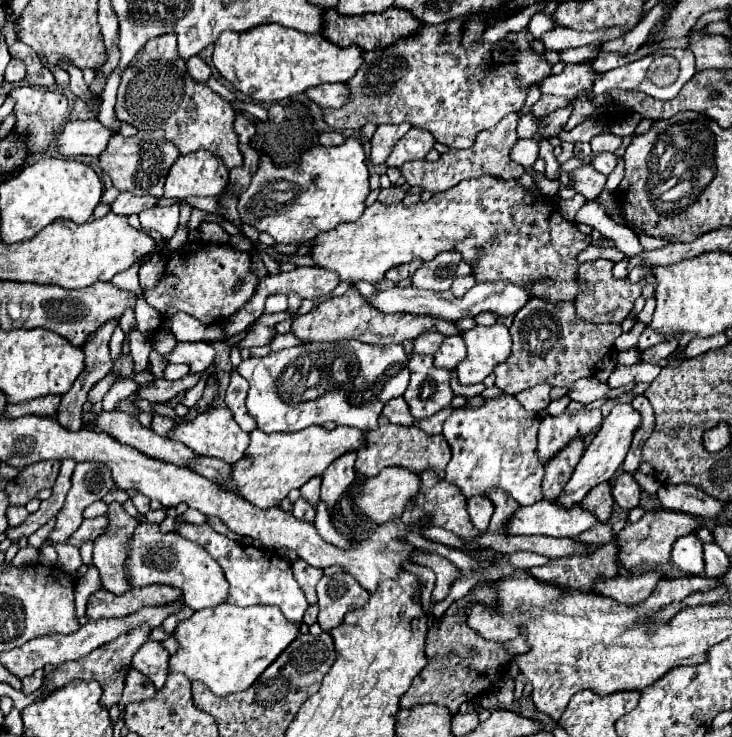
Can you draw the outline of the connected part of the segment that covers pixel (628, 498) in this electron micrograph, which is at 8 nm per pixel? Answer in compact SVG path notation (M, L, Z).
M622 472L614 478L614 482L610 480L610 494L620 508L632 510L640 504L640 486L636 484L632 474Z

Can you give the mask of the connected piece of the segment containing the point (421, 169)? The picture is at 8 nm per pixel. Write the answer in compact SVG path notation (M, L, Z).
M508 114L508 116L504 116L504 120L500 120L500 124L496 124L496 128L480 132L480 136L476 138L476 144L472 148L468 148L468 150L448 150L436 162L414 160L414 162L404 164L400 168L400 172L410 186L418 186L418 188L428 190L432 194L444 192L444 190L456 186L458 182L462 182L466 178L480 178L480 176L486 176L486 174L496 176L496 178L504 178L504 180L516 180L524 174L524 168L510 160L510 148L518 140L516 126L518 126L518 114Z

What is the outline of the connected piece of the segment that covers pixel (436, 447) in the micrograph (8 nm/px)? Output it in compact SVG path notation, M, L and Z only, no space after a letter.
M380 416L378 424L380 426L376 430L364 432L364 446L358 450L358 458L354 464L356 474L376 476L376 472L380 472L382 468L400 466L400 468L406 468L410 472L422 472L426 468L434 468L438 472L438 476L444 478L444 468L450 460L450 448L448 448L448 442L444 440L442 434L430 436L416 426L410 426L410 428L396 426L396 424L390 424L384 416Z

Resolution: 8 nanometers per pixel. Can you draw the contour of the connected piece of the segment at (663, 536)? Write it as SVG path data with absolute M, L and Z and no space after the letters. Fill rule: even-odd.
M656 510L656 512L646 512L638 522L630 522L622 528L622 532L616 536L616 562L620 568L626 570L648 570L648 568L658 568L660 564L666 564L670 560L672 544L676 538L694 532L698 528L694 516L684 516L684 512L672 512L672 510Z

